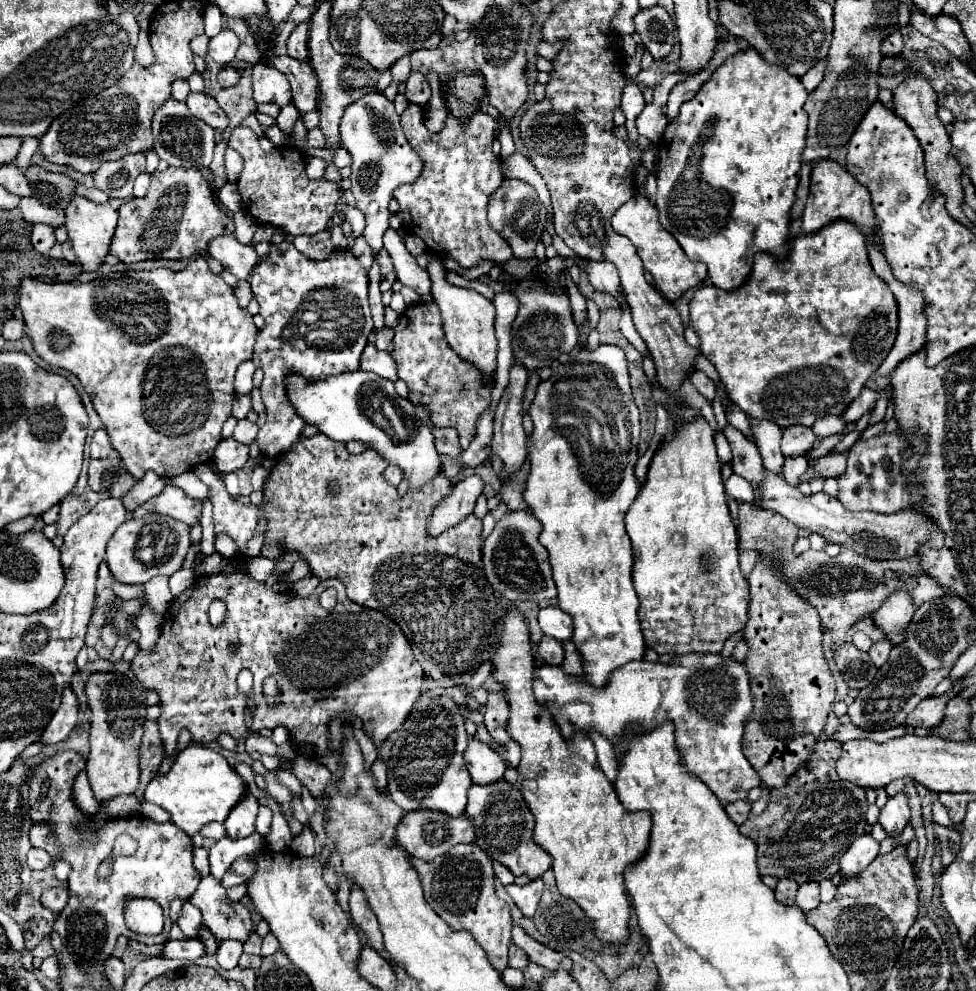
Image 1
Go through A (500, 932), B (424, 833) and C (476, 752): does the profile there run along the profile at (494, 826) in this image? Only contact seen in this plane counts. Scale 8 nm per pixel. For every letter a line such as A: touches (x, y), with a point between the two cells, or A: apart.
A: touches (483, 851)
B: touches (471, 826)
C: touches (487, 783)

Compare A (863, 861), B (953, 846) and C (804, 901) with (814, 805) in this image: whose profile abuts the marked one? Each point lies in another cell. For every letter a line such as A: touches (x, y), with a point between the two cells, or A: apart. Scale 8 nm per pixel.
A: touches (847, 850)
B: apart
C: touches (807, 881)

